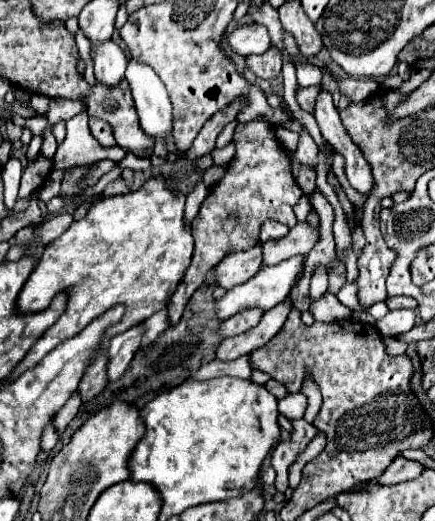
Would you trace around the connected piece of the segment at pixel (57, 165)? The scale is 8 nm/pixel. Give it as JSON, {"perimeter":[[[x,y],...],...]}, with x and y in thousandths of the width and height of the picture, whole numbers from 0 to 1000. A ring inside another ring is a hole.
{"perimeter":[[[195,198],[195,207],[184,219],[175,219],[170,226],[152,230],[152,265],[147,273],[133,280],[129,299],[124,299],[124,326],[143,326],[143,322],[166,322],[166,319],[207,319],[225,307],[262,307],[262,311],[280,311],[290,303],[294,288],[276,284],[276,280],[234,280],[225,276],[225,269],[211,261],[207,246],[202,246],[202,219]]]}

